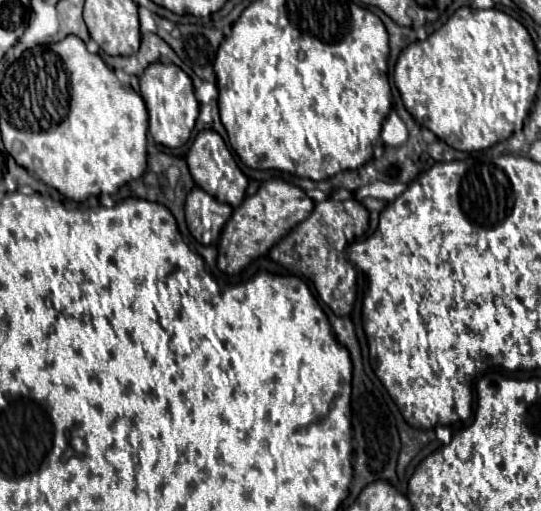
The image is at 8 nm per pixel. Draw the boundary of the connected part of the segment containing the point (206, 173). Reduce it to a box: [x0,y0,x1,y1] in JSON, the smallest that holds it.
[187,129,249,207]

